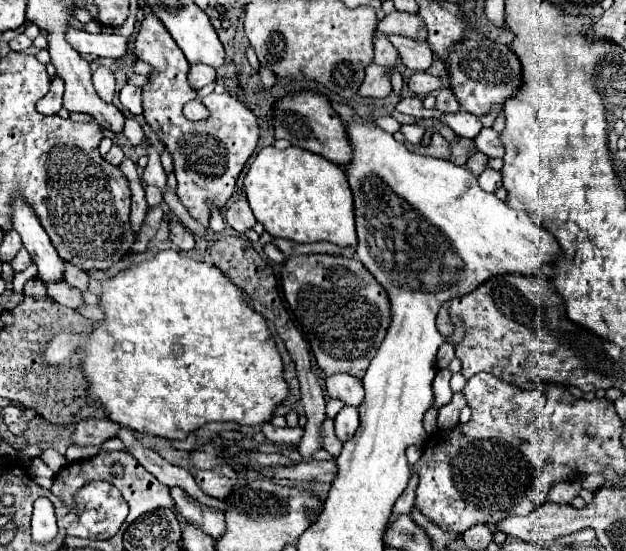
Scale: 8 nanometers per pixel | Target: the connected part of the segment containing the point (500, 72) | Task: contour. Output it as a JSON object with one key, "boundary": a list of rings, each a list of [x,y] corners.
{"boundary":[[[488,37],[466,39],[450,49],[450,85],[462,109],[478,117],[488,115],[494,105],[504,105],[522,87],[522,65],[508,45],[490,41]]]}

